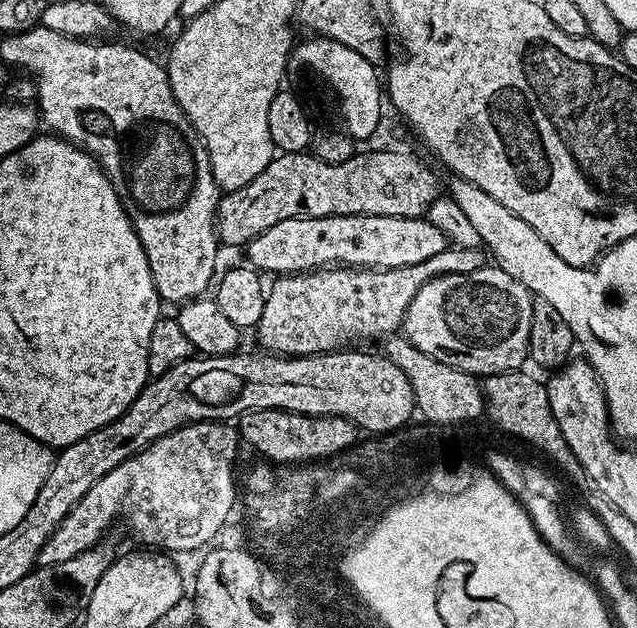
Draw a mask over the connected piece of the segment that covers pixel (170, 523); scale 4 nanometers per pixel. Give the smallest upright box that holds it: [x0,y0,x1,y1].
[37,421,239,565]

